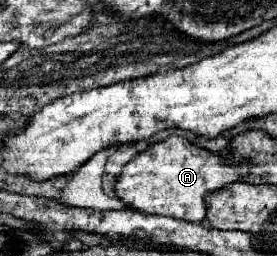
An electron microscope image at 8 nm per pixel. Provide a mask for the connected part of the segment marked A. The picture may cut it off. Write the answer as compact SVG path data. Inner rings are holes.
M169 136L165 140L153 142L145 152L139 152L131 162L127 162L115 182L117 198L127 206L143 214L171 216L187 222L201 222L205 216L203 194L223 188L229 182L237 182L249 172L251 164L225 166L221 154L211 154L191 146L187 138Z

